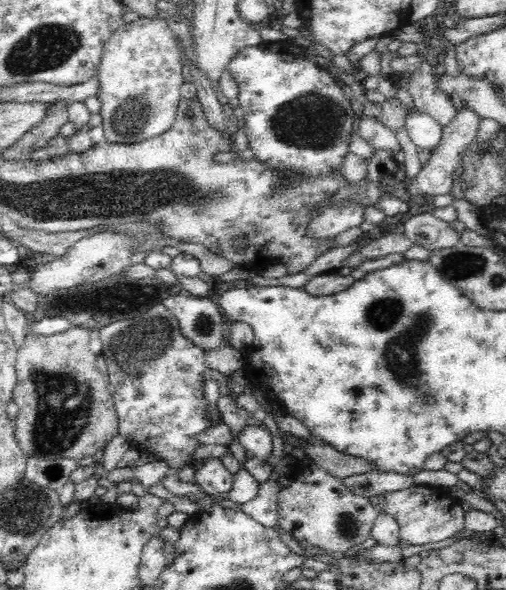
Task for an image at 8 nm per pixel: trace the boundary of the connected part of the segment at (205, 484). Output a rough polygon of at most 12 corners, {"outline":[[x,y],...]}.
{"outline":[[206,457],[195,481],[215,495],[232,489],[233,474],[221,458]]}

